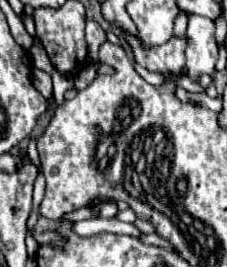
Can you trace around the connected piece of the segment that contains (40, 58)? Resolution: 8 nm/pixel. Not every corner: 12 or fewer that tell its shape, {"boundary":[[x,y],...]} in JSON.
{"boundary":[[33,42],[29,56],[35,68],[51,72],[53,66],[39,42]]}

